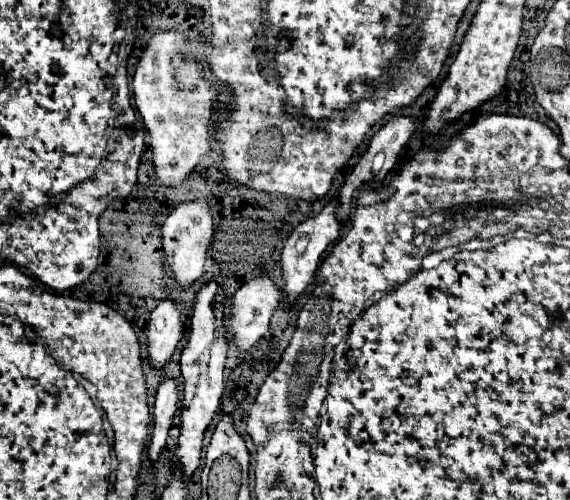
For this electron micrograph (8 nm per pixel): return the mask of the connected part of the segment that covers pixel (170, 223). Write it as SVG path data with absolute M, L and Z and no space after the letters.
M205 200L183 202L171 208L163 224L163 250L171 270L171 278L175 278L181 288L189 288L193 282L197 282L203 276L205 272L203 264L211 240L213 240L213 218L209 204Z

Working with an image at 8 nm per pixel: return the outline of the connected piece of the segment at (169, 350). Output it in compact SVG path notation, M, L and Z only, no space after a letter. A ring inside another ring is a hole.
M163 300L151 312L147 324L147 360L151 368L165 368L177 350L179 340L183 338L183 328L179 322L181 314L173 300Z

